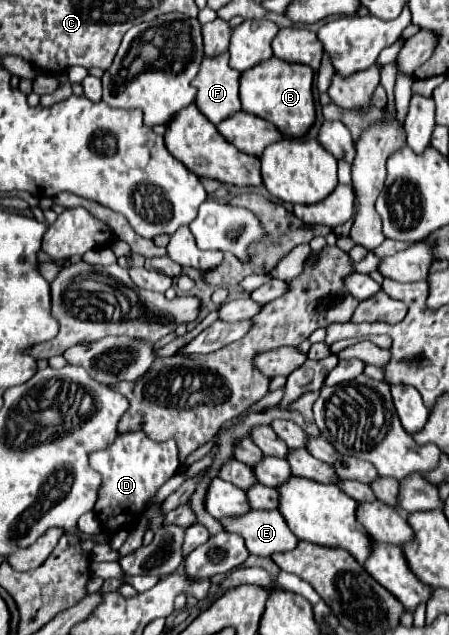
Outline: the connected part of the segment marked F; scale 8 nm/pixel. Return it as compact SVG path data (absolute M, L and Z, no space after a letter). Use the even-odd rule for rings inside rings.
M229 54L205 58L193 86L197 88L195 104L201 114L215 126L241 110L239 72L229 68Z

